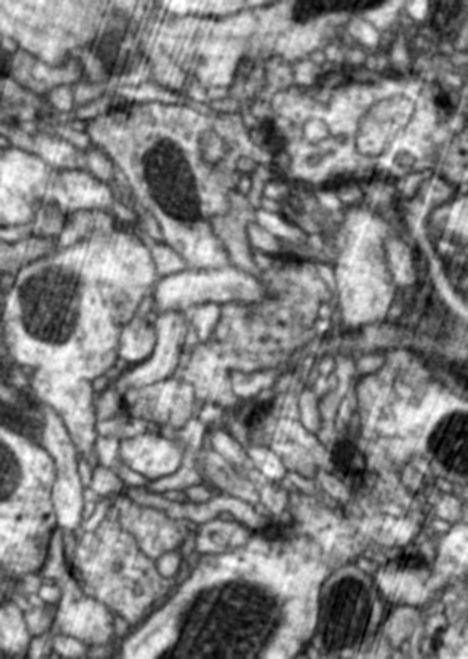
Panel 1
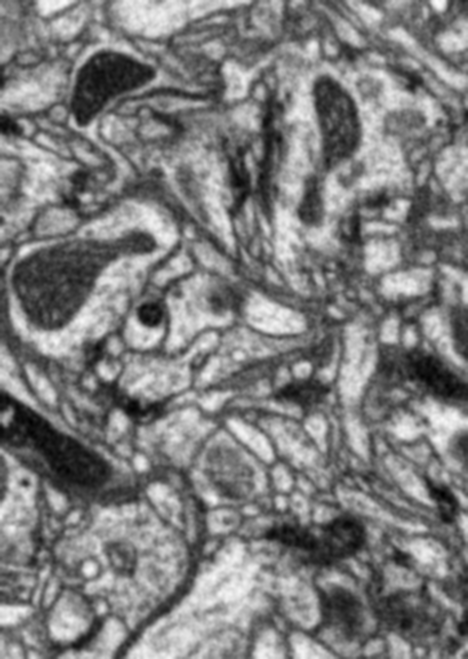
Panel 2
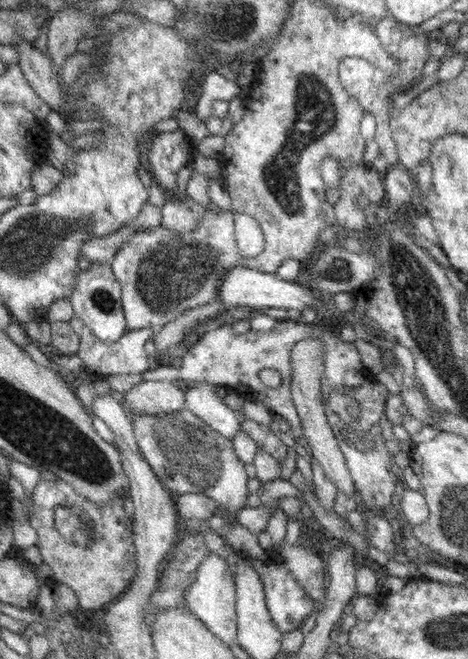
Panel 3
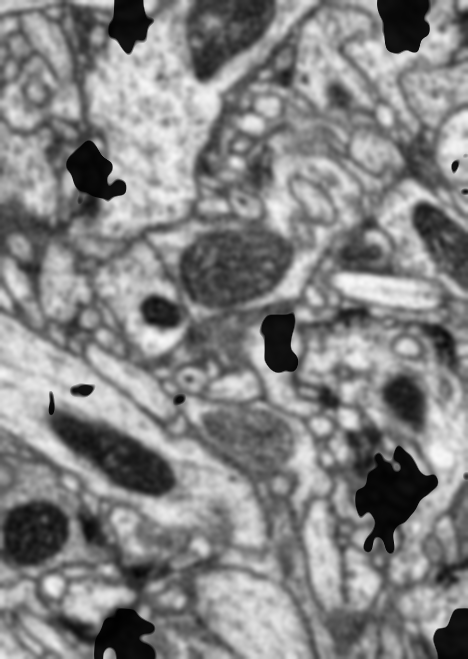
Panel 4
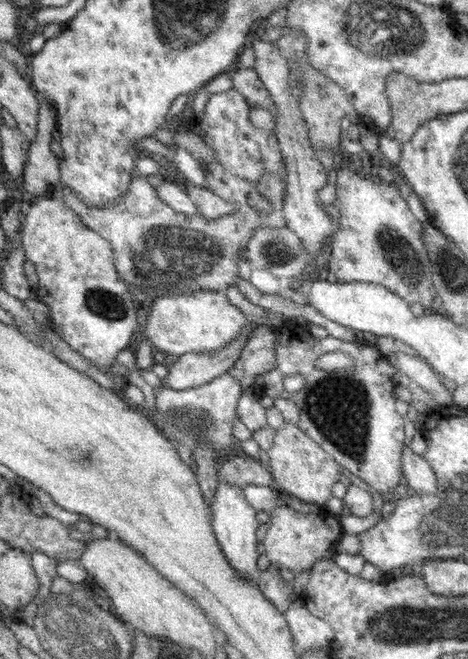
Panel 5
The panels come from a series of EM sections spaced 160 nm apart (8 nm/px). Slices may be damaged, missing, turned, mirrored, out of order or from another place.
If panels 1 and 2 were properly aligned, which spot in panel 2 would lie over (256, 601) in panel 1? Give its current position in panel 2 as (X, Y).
(241, 593)

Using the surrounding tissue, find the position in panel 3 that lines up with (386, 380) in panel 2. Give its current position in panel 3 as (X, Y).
(343, 355)

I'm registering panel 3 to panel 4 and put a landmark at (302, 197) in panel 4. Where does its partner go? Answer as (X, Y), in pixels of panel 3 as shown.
(253, 210)

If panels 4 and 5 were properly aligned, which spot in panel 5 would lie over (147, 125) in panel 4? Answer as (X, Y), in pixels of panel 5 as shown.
(104, 110)

